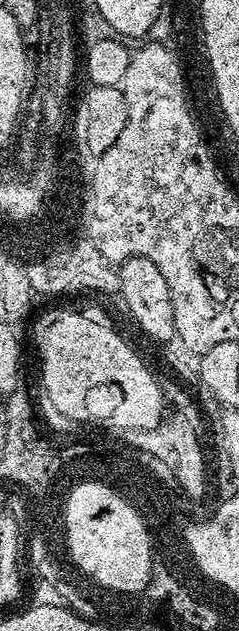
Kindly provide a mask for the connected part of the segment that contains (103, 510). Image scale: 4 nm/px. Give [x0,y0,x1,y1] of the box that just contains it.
[70,486,150,594]

